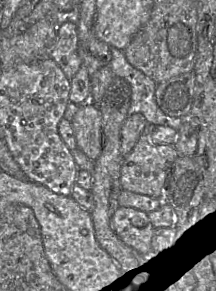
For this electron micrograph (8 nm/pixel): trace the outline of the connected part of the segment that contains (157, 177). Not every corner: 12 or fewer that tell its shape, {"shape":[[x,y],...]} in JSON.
{"shape":[[143,133],[124,157],[122,190],[163,201],[177,156]]}

